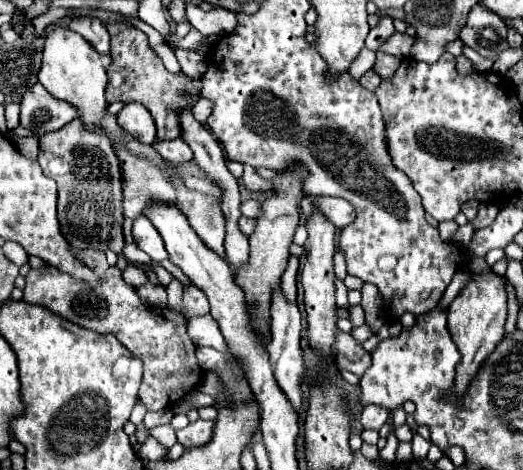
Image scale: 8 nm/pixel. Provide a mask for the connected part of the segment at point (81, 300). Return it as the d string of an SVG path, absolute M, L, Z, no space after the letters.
M82 250L78 252L78 258L96 272L102 284L90 286L70 274L60 272L54 266L44 264L42 268L28 272L24 302L44 306L88 330L114 334L134 356L142 358L144 376L138 390L138 400L146 410L164 410L182 400L198 386L202 378L202 370L196 360L196 346L186 332L186 324L190 316L204 316L210 312L206 294L196 286L186 286L182 312L170 308L152 308L140 302L138 292L122 280L122 272L118 268L108 266L104 252Z

